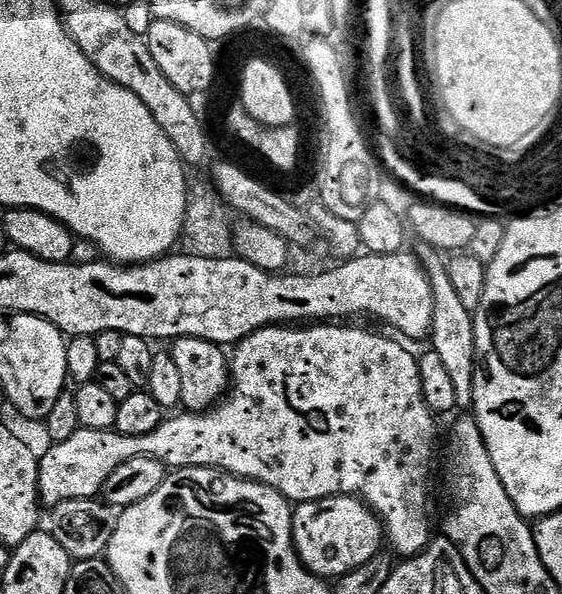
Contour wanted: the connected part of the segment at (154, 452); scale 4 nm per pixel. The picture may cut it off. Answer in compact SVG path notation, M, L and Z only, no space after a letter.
M279 324L265 326L264 329L248 335L233 347L230 358L230 387L222 401L209 410L201 412L178 412L163 420L154 431L142 436L122 435L117 430L83 430L78 429L68 440L53 443L50 451L38 459L38 497L47 507L54 507L61 501L77 498L97 499L104 488L104 480L133 458L155 458L168 468L184 466L212 466L237 478L249 478L251 482L262 482L276 492L280 492L291 503L311 502L321 498L331 498L337 494L348 494L351 498L361 498L384 523L384 534L388 546L395 555L403 559L412 558L426 549L432 541L430 535L430 465L434 462L434 441L438 438L436 416L424 400L420 388L420 370L418 358L410 350L401 346L401 341L393 342L382 334L373 334L370 330L357 330L354 324Z

